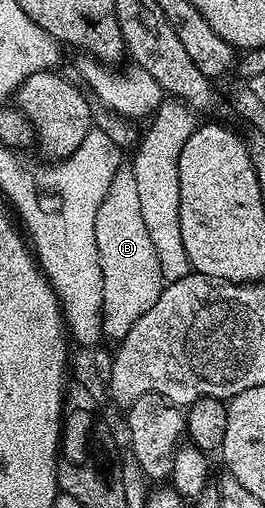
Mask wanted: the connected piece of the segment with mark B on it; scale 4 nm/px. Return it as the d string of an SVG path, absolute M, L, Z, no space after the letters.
M123 162L108 186L107 195L95 218L95 242L99 249L99 266L103 275L103 310L101 311L102 337L112 343L120 340L149 310L165 285L159 267L159 256L148 237L143 214L140 213L139 194L136 190L132 165Z

